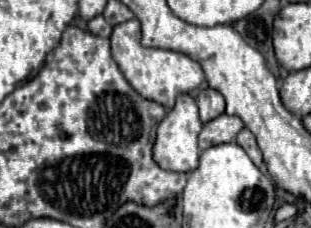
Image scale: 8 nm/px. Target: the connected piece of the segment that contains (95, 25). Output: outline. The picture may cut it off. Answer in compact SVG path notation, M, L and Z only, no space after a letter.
M95 16L93 20L89 20L89 32L95 34L95 36L109 38L109 36L111 36L111 30L113 30L113 26L107 24L103 16Z

